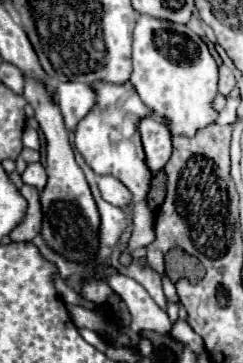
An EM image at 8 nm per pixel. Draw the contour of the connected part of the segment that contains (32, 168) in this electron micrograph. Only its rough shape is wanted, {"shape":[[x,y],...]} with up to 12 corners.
{"shape":[[30,163],[22,173],[22,181],[42,191],[46,185],[46,169]]}

